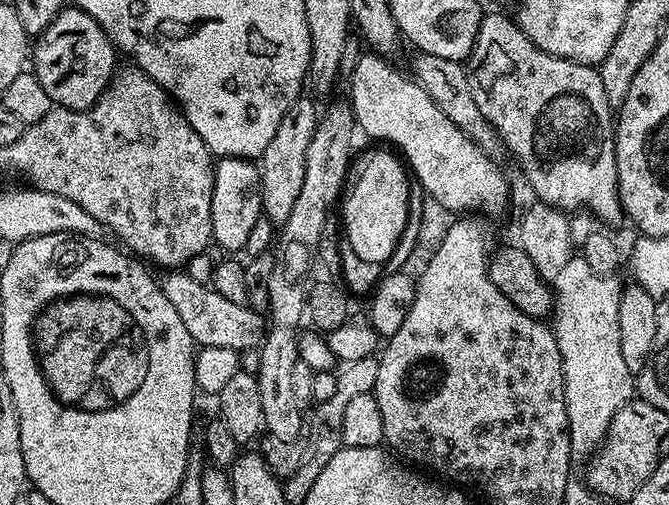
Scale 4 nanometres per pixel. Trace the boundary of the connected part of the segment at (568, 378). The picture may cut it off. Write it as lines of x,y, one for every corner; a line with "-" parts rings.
573,255
570,262
566,262
566,267
558,273
558,278
554,282
554,317
556,321
551,321
550,327
552,333
556,335
558,342
558,350
562,354
562,374
564,375
564,397
566,398
566,418
568,419
568,433
570,434
570,442
572,443
572,454
576,458
587,458
604,443
606,434
610,430
610,422
614,418
614,414
618,414
618,410
622,406
626,406
628,401
633,399
634,393
637,391
638,384
634,379
632,371
626,367
626,362
622,359
622,342
618,338
618,306
620,305
620,293
622,284
616,281
612,276
599,276
590,270
590,266
584,261
583,255

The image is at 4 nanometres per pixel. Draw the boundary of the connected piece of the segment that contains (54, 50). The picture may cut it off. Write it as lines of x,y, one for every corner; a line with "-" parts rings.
66,6
35,41
30,52
30,68
36,73
42,90
50,94
53,105
70,110
86,110
98,102
116,74
117,49
108,35
81,8

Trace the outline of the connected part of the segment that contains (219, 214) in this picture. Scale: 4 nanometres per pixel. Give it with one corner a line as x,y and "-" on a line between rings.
220,158
214,164
214,186
210,202
212,239
225,248
226,253
236,254
239,248
248,244
256,223
262,220
260,206
260,170
251,160
242,158

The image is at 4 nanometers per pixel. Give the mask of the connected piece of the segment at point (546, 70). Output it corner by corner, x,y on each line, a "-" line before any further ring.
492,12
489,16
488,13
481,15
476,41
466,61
466,71
470,82
470,94
474,94
474,103
478,106
478,110
482,110
486,122
490,122
490,126
494,126
494,130
500,136
500,141
504,143
507,155
509,157
513,156
520,163
520,168
524,171
529,186
536,191
535,199
537,201
553,205
569,214
575,213
577,210
587,210
596,217
601,225
616,224
619,220
623,221
625,219
624,208
620,204
618,174
616,173
614,108
613,105
608,103
606,90
602,90
602,78
593,65
579,64
573,60
558,58
554,54
534,46
534,42
530,42
530,38
520,29
520,25
516,23
515,19
512,19
509,15
508,17
503,16
500,12

